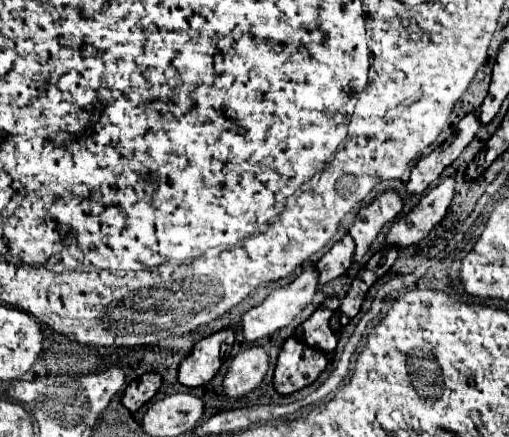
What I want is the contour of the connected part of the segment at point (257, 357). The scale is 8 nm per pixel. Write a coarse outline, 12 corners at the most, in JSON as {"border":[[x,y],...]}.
{"border":[[255,345],[237,353],[223,381],[225,395],[247,395],[263,381],[269,355]]}

